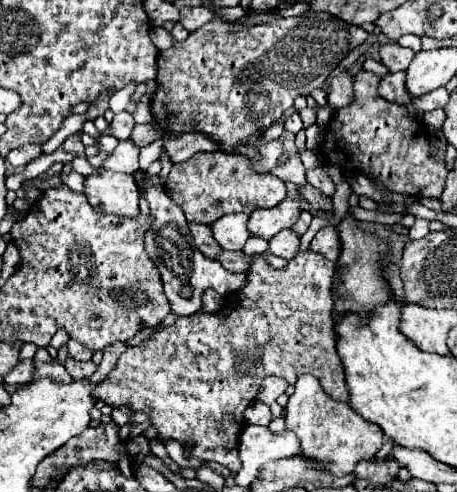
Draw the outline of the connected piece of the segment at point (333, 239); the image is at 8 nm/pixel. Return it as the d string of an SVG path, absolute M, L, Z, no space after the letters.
M324 226L322 230L318 230L310 244L310 250L320 252L324 258L336 262L342 252L342 242L340 242L340 234L336 226Z

